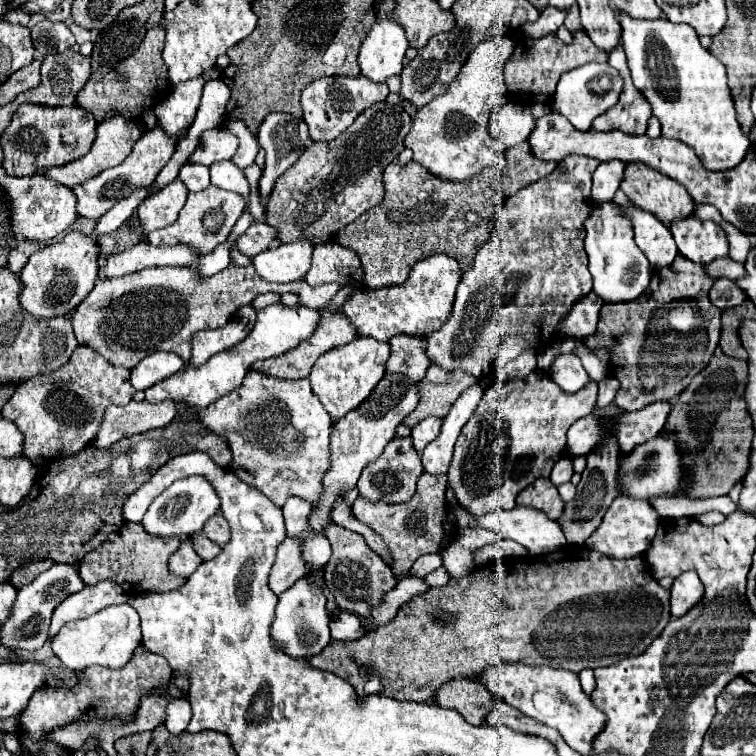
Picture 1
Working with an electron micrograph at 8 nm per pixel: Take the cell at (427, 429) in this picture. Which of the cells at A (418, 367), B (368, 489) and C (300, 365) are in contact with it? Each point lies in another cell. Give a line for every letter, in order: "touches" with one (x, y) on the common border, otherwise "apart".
A: apart
B: touches (413, 445)
C: apart

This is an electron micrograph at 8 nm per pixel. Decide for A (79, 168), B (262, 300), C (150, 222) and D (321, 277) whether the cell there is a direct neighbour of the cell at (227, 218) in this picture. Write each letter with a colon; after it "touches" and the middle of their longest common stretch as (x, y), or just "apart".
A: apart
B: apart
C: touches (171, 223)
D: apart

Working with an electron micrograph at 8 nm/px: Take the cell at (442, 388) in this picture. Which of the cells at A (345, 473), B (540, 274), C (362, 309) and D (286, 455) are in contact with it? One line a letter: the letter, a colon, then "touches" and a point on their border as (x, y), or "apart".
A: touches (416, 404)
B: touches (454, 370)
C: apart
D: apart

